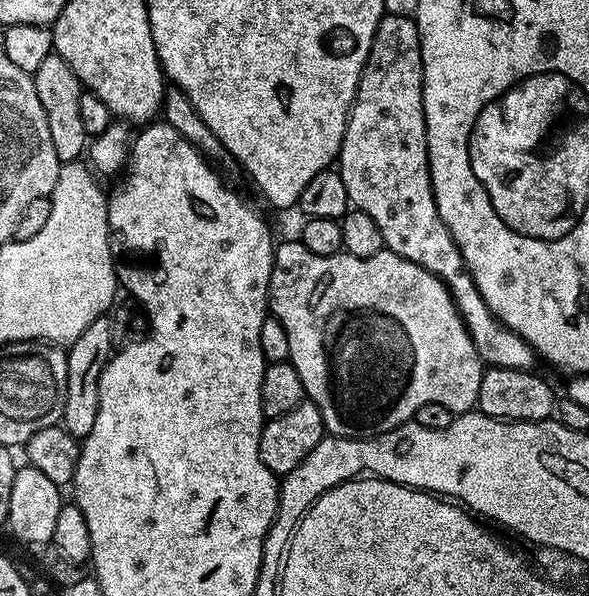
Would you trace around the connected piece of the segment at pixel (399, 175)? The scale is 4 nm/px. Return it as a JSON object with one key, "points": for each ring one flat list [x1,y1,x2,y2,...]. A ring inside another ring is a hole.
{"points":[[411,16,381,17,376,37,372,41,372,50,368,53,367,68,360,79,362,92,358,97,359,108,360,105,364,108,364,133,372,144,372,150,369,153,360,153,359,112,349,113,344,145,338,158,338,171,342,175,342,183,346,183,349,202,370,215,374,223,378,223,387,252,405,257,415,265,437,267,436,265,451,263,454,246,446,223,442,223,438,215,438,207,432,194,432,173,428,170,428,132,424,122,424,74,417,71,420,64,420,33,416,30,415,20],[399,77,404,86,397,93,391,93,388,85,394,84]]}

